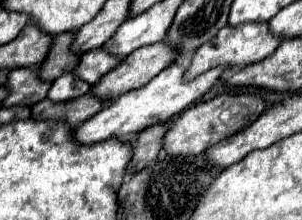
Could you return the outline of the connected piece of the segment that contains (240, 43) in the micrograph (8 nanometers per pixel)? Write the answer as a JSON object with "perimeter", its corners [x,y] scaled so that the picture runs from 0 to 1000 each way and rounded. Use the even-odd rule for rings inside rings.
{"perimeter":[[[818,105],[818,114],[785,114],[785,123],[752,114],[712,159],[712,177],[699,177],[699,195],[685,195],[685,205],[659,214],[659,232],[646,232],[639,277],[632,277],[626,314],[613,323],[613,359],[632,368],[705,305],[838,295],[838,286],[877,268],[884,250],[897,250],[924,195],[930,195],[930,177],[897,177],[897,159],[884,159],[884,105]]]}

